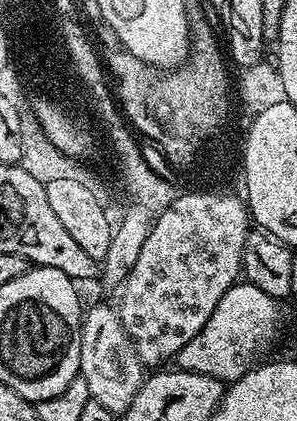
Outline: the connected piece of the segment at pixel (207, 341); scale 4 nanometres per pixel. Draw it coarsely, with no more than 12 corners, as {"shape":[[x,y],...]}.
{"shape":[[232,284],[176,367],[222,382],[270,355],[281,307]]}

